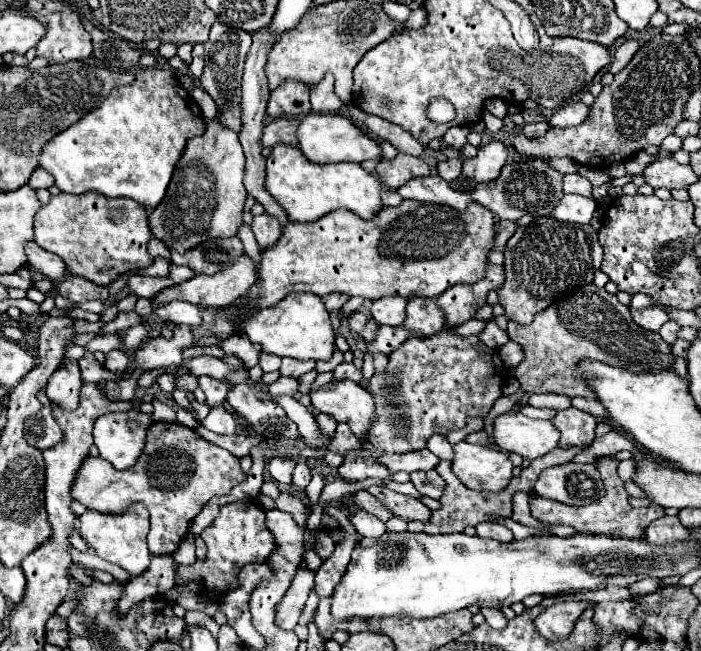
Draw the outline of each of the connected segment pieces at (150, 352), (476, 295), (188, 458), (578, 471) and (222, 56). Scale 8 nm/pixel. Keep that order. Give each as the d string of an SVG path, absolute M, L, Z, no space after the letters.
M176 326L174 336L168 340L164 336L150 338L134 356L134 364L144 370L154 368L168 368L182 362L180 350L186 346L192 346L194 338L190 332L190 326Z
M488 264L486 274L476 284L458 284L448 288L444 294L436 298L436 306L444 312L446 326L458 326L470 320L476 310L486 302L486 296L492 288L500 288L504 284L504 268Z
M154 422L148 428L146 446L140 454L138 462L128 470L116 470L108 460L102 458L88 458L84 468L78 472L78 480L74 482L74 500L82 502L90 510L98 510L102 514L118 514L126 512L132 504L144 504L150 512L150 532L148 532L148 548L152 554L174 554L178 550L178 544L188 534L190 522L198 516L202 506L216 494L228 494L232 486L240 484L246 478L246 474L240 468L240 460L230 454L228 450L214 446L206 440L202 440L194 430L178 424L166 424L166 422Z
M560 464L546 468L536 484L534 494L570 506L586 506L604 496L604 486L594 464Z
M216 22L210 28L210 38L206 42L206 66L204 74L200 76L200 86L214 98L218 106L218 118L222 120L222 124L234 128L236 132L240 128L240 82L242 82L244 60L250 46L252 46L250 32L236 30L232 26Z

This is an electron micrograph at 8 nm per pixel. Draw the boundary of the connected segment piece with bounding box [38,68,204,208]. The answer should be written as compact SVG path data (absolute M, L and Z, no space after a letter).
M144 68L136 70L134 84L114 88L98 108L48 140L38 154L38 164L54 176L54 184L60 192L100 192L110 198L132 198L146 208L156 208L166 194L174 164L178 162L178 156L182 156L186 140L200 136L202 132L204 118L198 110L198 104L190 98L174 74L164 68Z

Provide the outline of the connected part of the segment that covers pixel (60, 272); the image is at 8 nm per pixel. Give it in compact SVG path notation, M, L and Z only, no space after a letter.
M28 240L28 242L26 242L24 252L26 252L26 256L28 256L28 264L30 264L34 270L42 272L46 278L58 282L58 280L62 280L62 278L66 276L66 266L64 266L64 262L62 262L56 254L50 254L50 252L42 250L34 240Z

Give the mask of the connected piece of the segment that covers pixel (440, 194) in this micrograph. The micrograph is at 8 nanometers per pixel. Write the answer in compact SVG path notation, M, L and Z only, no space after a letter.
M438 174L426 176L426 178L414 178L414 180L406 182L402 188L398 188L398 194L408 200L446 204L458 212L464 212L468 208L468 204L474 202L468 192L452 190L450 184L446 180L442 180Z

